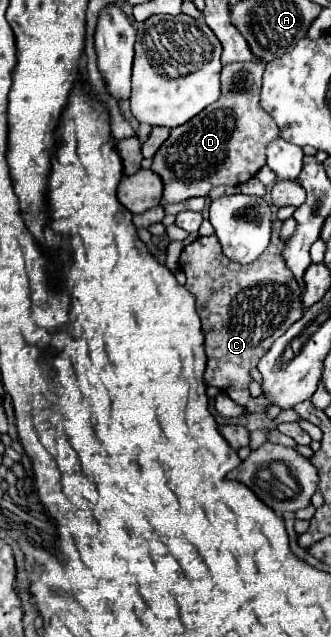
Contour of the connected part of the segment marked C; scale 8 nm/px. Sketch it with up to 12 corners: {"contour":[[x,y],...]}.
{"contour":[[283,221],[249,265],[215,235],[181,251],[207,353],[205,383],[251,383],[303,317]]}

